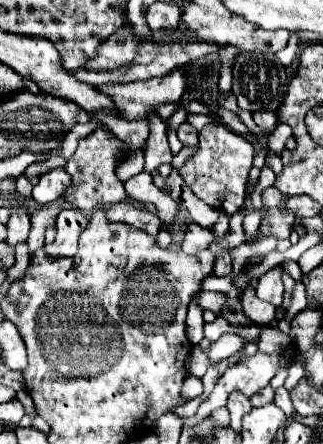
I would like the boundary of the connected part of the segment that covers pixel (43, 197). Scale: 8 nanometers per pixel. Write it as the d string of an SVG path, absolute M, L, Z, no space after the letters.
M63 167L51 169L45 175L41 175L39 183L33 187L33 201L37 205L51 203L53 199L61 197L69 185L71 185L71 175Z

